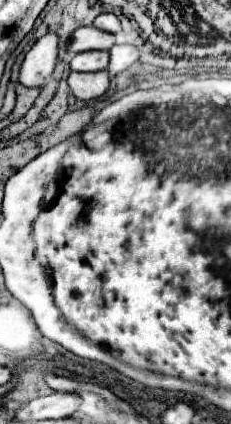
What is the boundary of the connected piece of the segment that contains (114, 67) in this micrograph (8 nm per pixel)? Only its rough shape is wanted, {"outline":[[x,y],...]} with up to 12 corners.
{"outline":[[114,45],[110,49],[108,71],[126,71],[138,61],[134,45]]}

